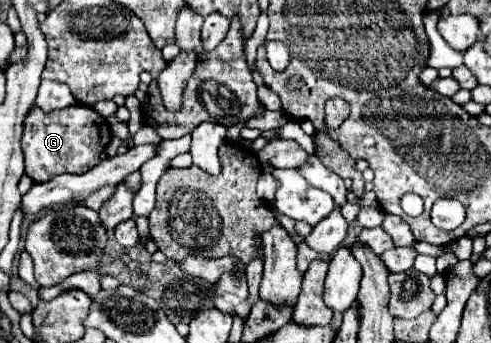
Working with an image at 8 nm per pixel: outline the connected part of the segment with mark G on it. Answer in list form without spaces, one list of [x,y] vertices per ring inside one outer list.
[[[72,105],[68,109],[44,113],[40,107],[32,107],[24,121],[22,149],[26,157],[26,175],[44,183],[60,173],[86,173],[100,163],[104,147],[110,143],[110,127],[102,115],[84,105]]]

